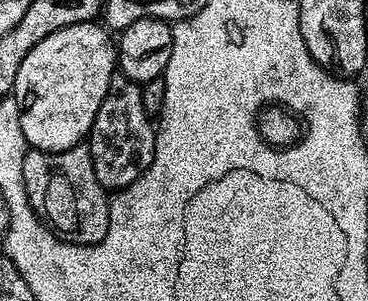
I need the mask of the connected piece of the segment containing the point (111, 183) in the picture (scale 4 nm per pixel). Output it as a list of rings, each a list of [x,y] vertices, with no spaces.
[[[114,74],[88,136],[96,181],[100,181],[100,185],[110,193],[132,185],[132,181],[136,181],[136,177],[140,177],[144,169],[152,165],[155,134],[156,127],[152,117],[144,109],[142,87],[124,74]]]

